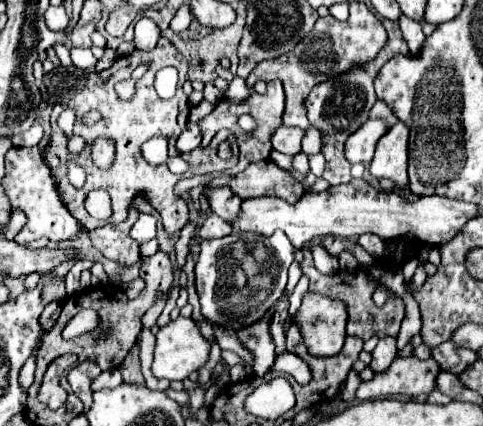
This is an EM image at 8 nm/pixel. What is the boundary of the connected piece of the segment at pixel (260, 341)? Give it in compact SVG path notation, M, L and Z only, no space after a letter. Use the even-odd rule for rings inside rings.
M273 307L269 311L269 315L265 317L265 321L259 321L237 333L237 337L243 341L243 345L255 353L255 375L257 377L263 377L265 373L269 373L275 363L275 353L273 353L271 333L269 333L271 315L273 315Z

